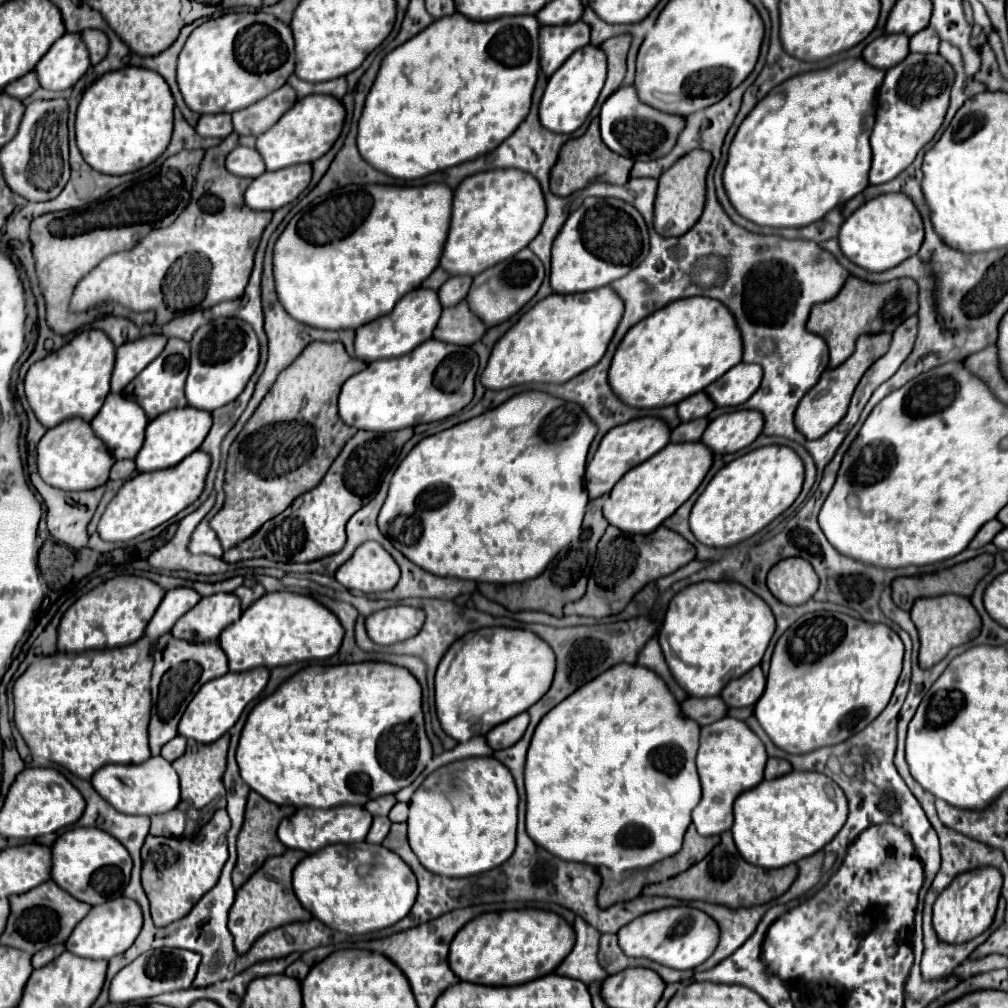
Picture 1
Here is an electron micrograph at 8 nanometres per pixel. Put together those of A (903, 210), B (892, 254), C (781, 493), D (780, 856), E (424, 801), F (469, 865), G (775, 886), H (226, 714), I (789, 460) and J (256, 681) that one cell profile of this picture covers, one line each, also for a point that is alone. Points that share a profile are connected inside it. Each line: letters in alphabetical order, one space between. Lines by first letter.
A B
C I
D
E F
G
H J

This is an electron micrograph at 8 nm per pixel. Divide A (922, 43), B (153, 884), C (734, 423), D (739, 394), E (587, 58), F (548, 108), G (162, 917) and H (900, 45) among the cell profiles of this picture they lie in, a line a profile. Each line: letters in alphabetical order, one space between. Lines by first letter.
A
B G
C
D
E F
H

